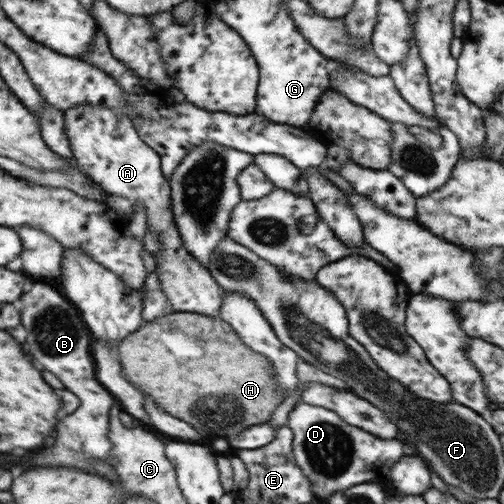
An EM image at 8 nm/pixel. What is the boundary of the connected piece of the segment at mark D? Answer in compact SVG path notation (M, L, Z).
M304 402L295 403L289 411L287 426L292 432L292 462L309 478L311 484L319 486L327 495L333 490L345 490L361 482L386 481L386 474L393 462L403 454L403 446L409 450L408 445L399 440L383 440L374 433L347 424L331 409Z

